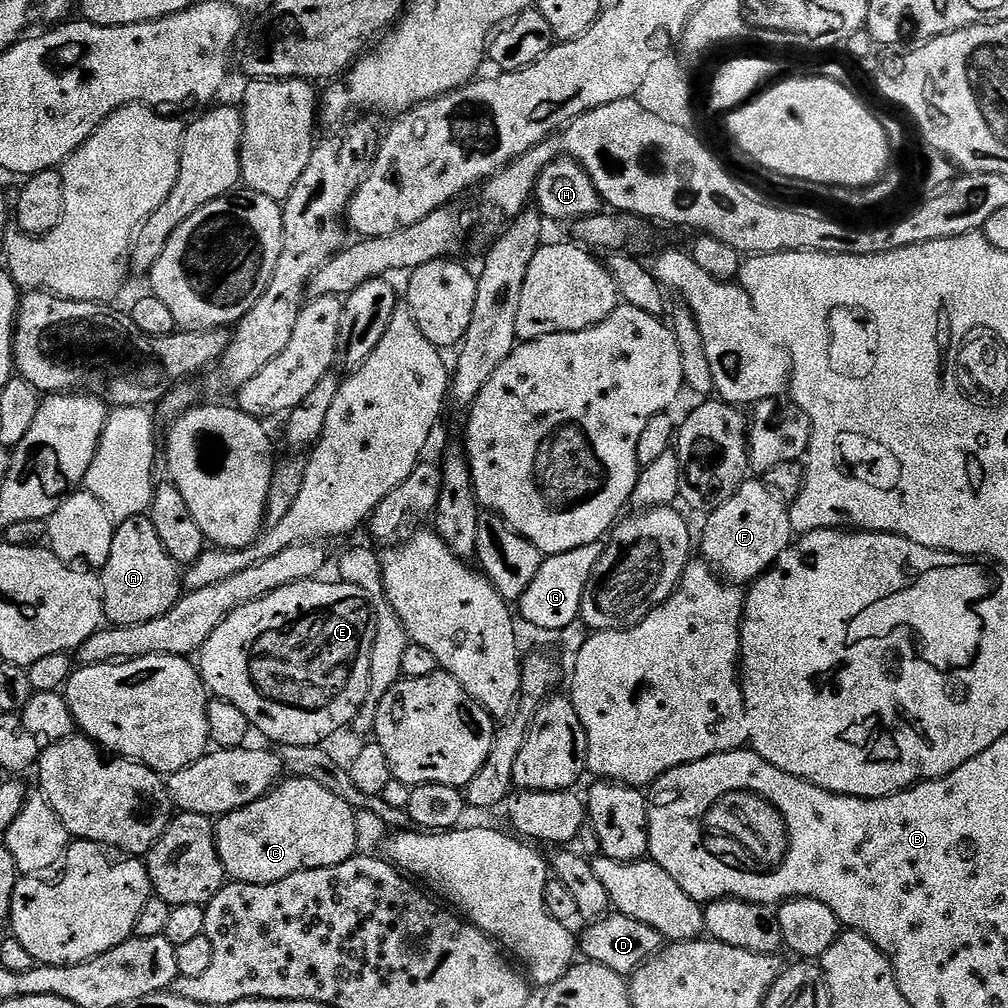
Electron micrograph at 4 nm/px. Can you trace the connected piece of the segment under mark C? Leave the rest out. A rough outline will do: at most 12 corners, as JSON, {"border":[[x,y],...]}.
{"border":[[281,779],[214,827],[242,884],[358,852],[354,809]]}

